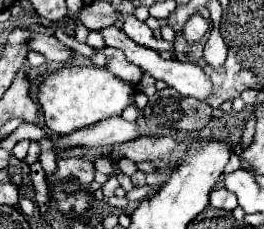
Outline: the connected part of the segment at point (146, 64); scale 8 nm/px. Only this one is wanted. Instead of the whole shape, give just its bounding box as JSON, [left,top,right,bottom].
[99,27,213,101]

